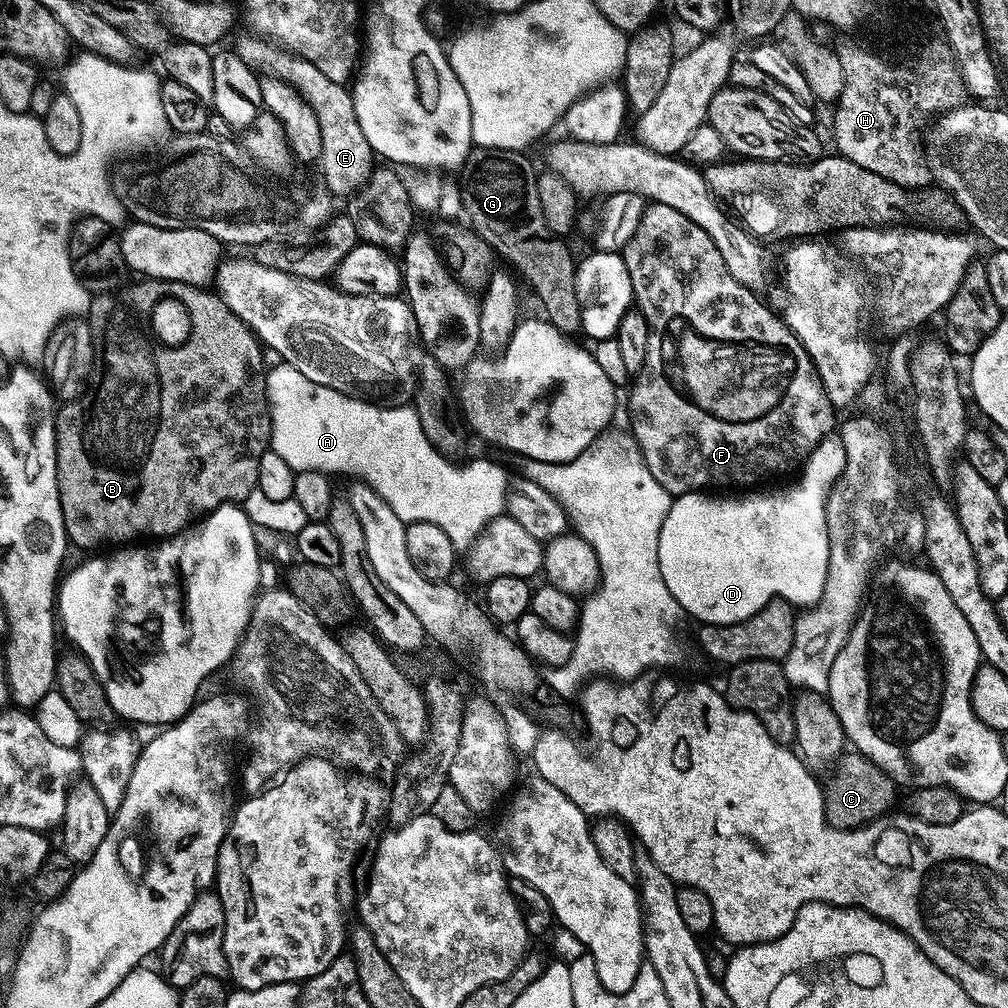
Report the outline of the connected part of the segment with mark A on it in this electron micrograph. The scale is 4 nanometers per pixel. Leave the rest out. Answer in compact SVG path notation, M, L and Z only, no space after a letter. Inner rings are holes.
M283 362L277 363L278 366L272 367L267 371L265 380L267 382L267 398L268 408L271 410L272 420L272 439L270 441L271 451L278 454L280 458L285 459L286 464L296 472L305 472L306 470L314 470L315 472L326 472L329 474L348 474L356 476L355 479L362 481L371 486L377 494L387 503L394 514L398 518L402 518L405 524L414 521L426 521L441 526L442 530L446 530L447 536L458 550L467 549L473 541L477 539L481 530L490 521L503 515L507 507L507 486L510 482L509 476L506 476L505 470L498 464L490 460L472 460L468 466L460 468L454 464L449 457L441 455L435 446L426 436L425 430L422 428L421 419L418 418L415 407L404 405L402 407L390 408L387 405L376 405L371 401L360 400L355 396L350 396L344 392L330 389L330 387L320 386L316 382L311 382L300 370Z

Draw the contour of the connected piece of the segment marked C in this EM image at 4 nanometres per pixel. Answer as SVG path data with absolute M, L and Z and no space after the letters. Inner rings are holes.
M845 750L831 761L832 773L823 777L824 817L835 828L862 828L879 820L889 811L888 807L896 800L898 785L891 776L887 776L873 760L867 760L862 753Z

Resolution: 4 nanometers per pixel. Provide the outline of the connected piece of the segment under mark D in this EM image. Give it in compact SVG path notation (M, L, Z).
M833 434L827 436L825 440L817 446L817 448L812 451L808 459L804 461L802 465L802 471L799 473L800 481L797 484L792 484L789 488L780 488L777 492L760 492L757 496L744 496L748 494L732 494L736 496L712 496L716 494L709 494L707 491L701 490L699 492L682 492L679 493L673 499L670 510L666 514L666 522L662 522L662 530L658 534L658 566L662 570L662 582L666 582L666 590L670 590L670 594L676 599L677 604L680 605L681 609L685 613L692 615L694 619L701 620L701 625L707 626L709 624L733 624L734 622L742 622L746 618L750 618L754 614L758 614L758 610L765 608L771 600L777 598L788 601L789 604L793 606L799 606L799 604L804 604L800 606L811 606L816 604L818 598L822 596L822 586L826 586L826 570L828 569L828 531L826 530L826 502L828 501L828 492L832 488L833 484L836 483L836 479L840 477L842 470L846 464L846 450L844 449L844 444L840 440L839 435Z

